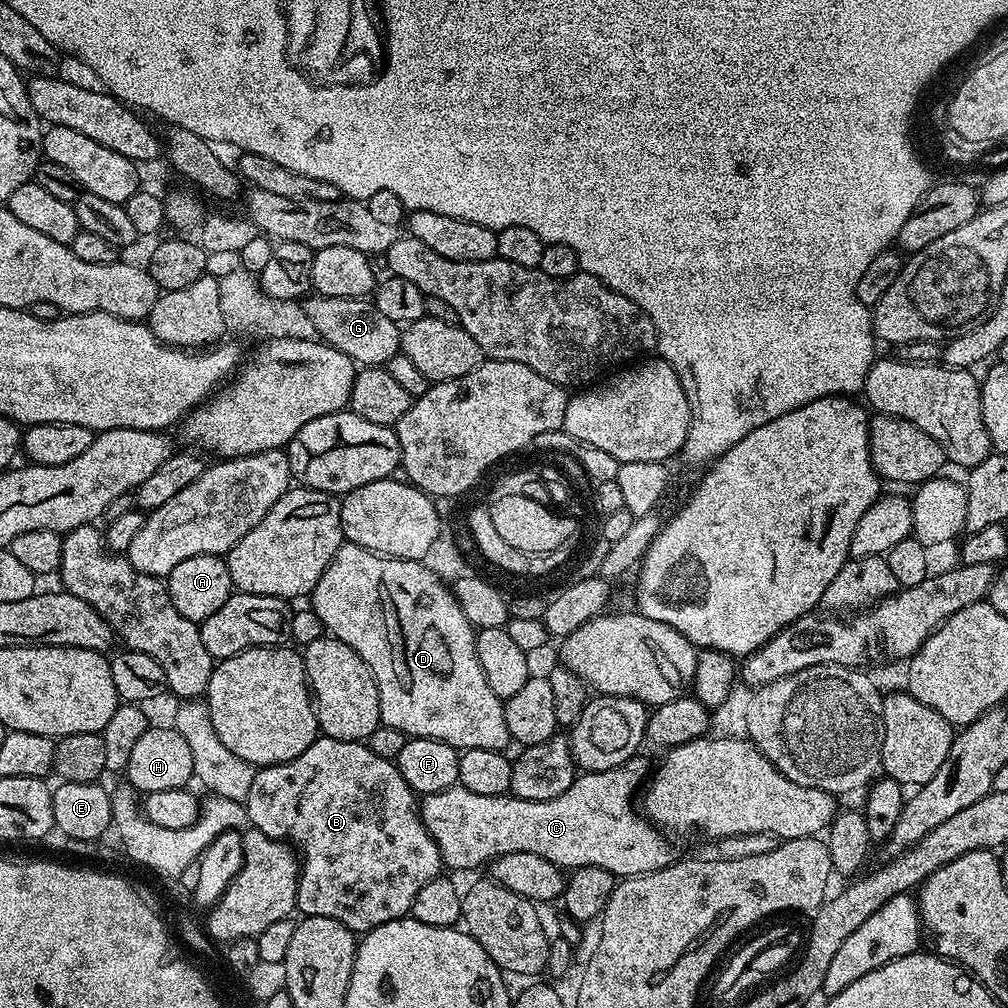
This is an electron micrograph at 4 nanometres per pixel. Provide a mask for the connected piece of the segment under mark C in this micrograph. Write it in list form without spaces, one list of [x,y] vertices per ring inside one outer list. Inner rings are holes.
[[[637,754],[626,763],[614,766],[610,770],[577,775],[570,790],[566,790],[566,794],[558,794],[558,798],[550,798],[546,802],[519,800],[517,796],[511,794],[503,796],[474,794],[457,786],[448,788],[445,792],[423,797],[418,804],[418,815],[430,838],[438,846],[445,869],[480,868],[483,864],[485,867],[506,854],[538,854],[538,858],[554,862],[561,870],[601,868],[610,870],[610,874],[618,878],[657,872],[667,864],[673,863],[671,844],[673,841],[651,820],[641,815],[637,805],[636,808],[632,805],[632,799],[635,796],[637,799],[638,789],[645,783],[650,772],[650,764],[648,768],[642,756]]]

